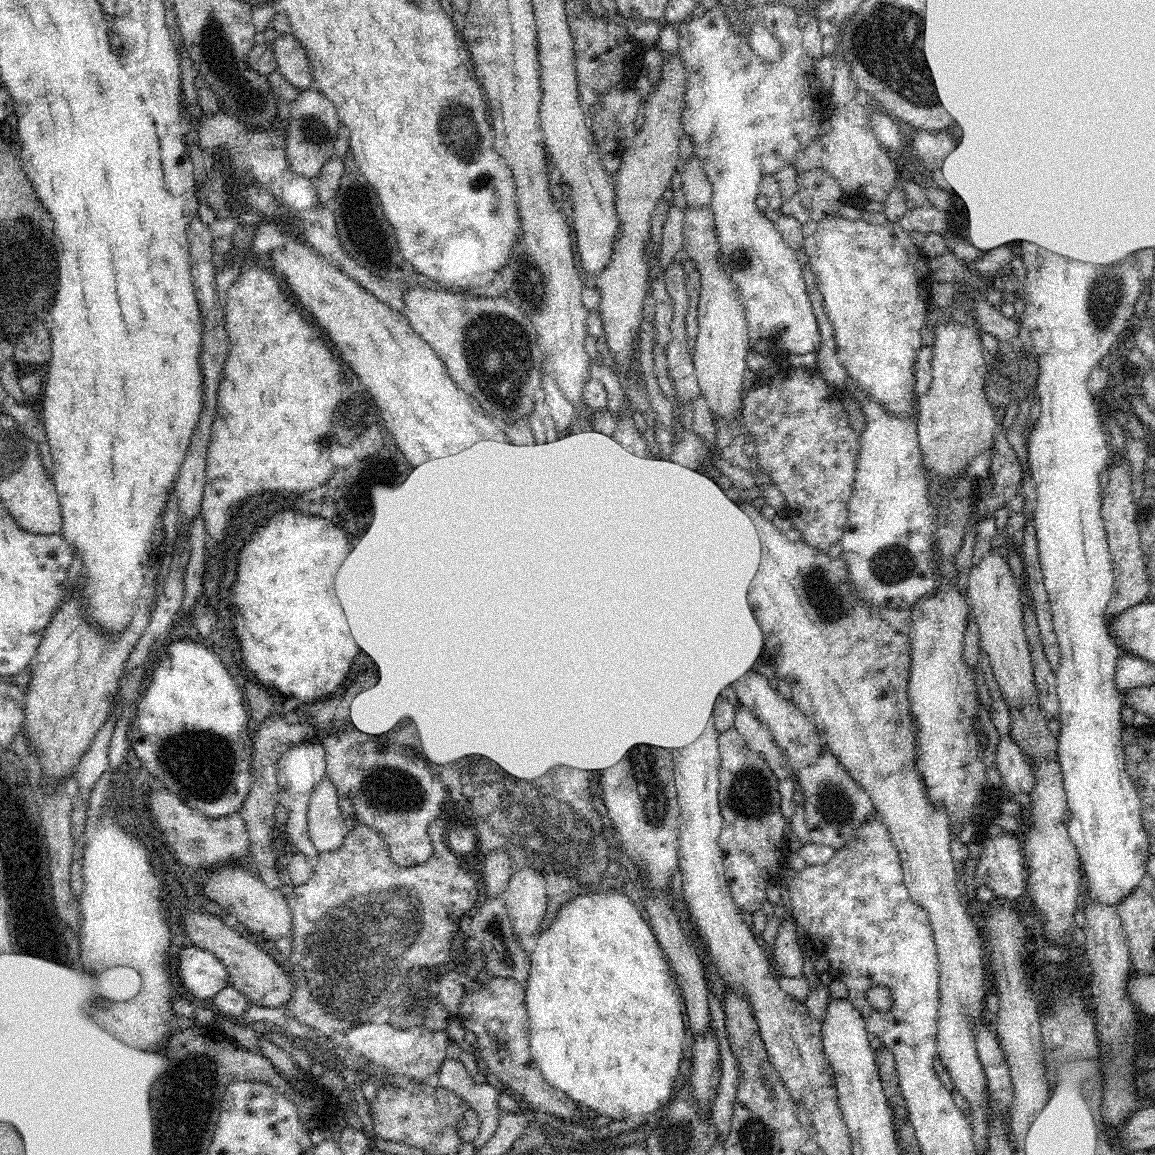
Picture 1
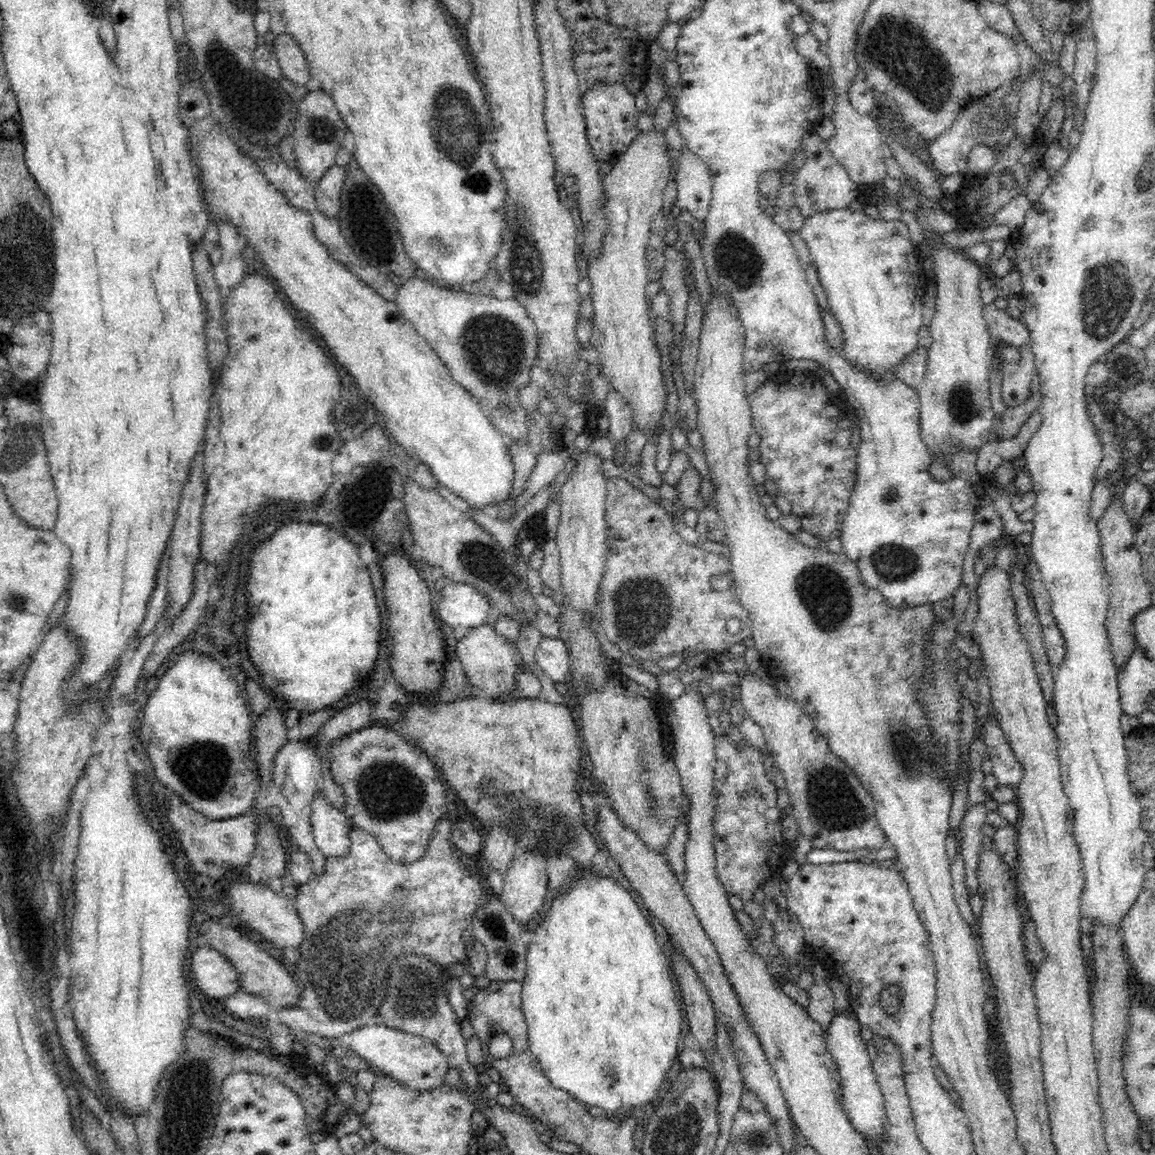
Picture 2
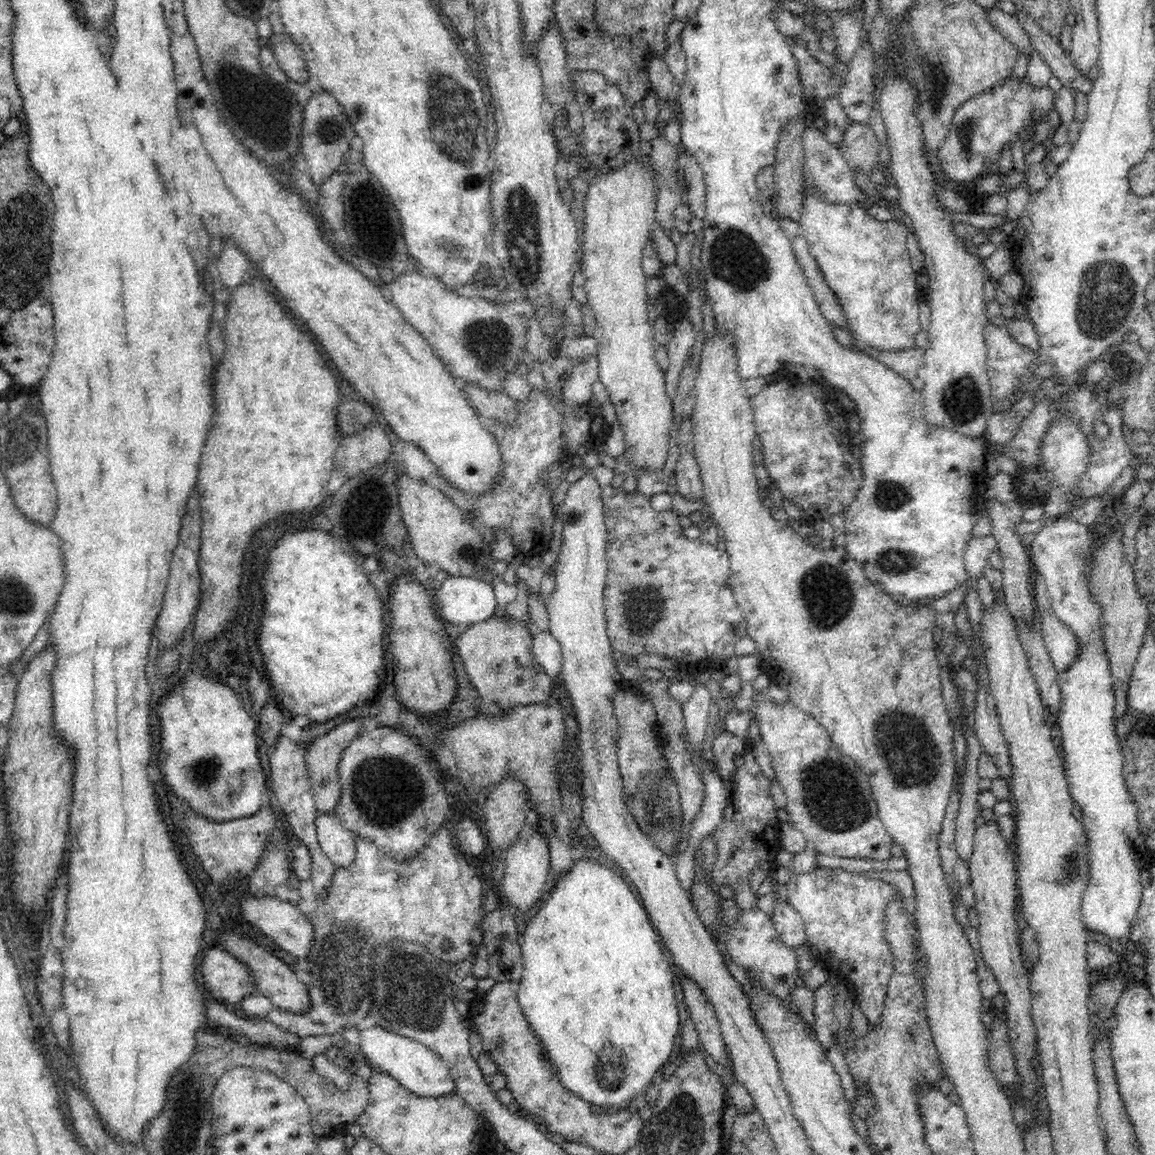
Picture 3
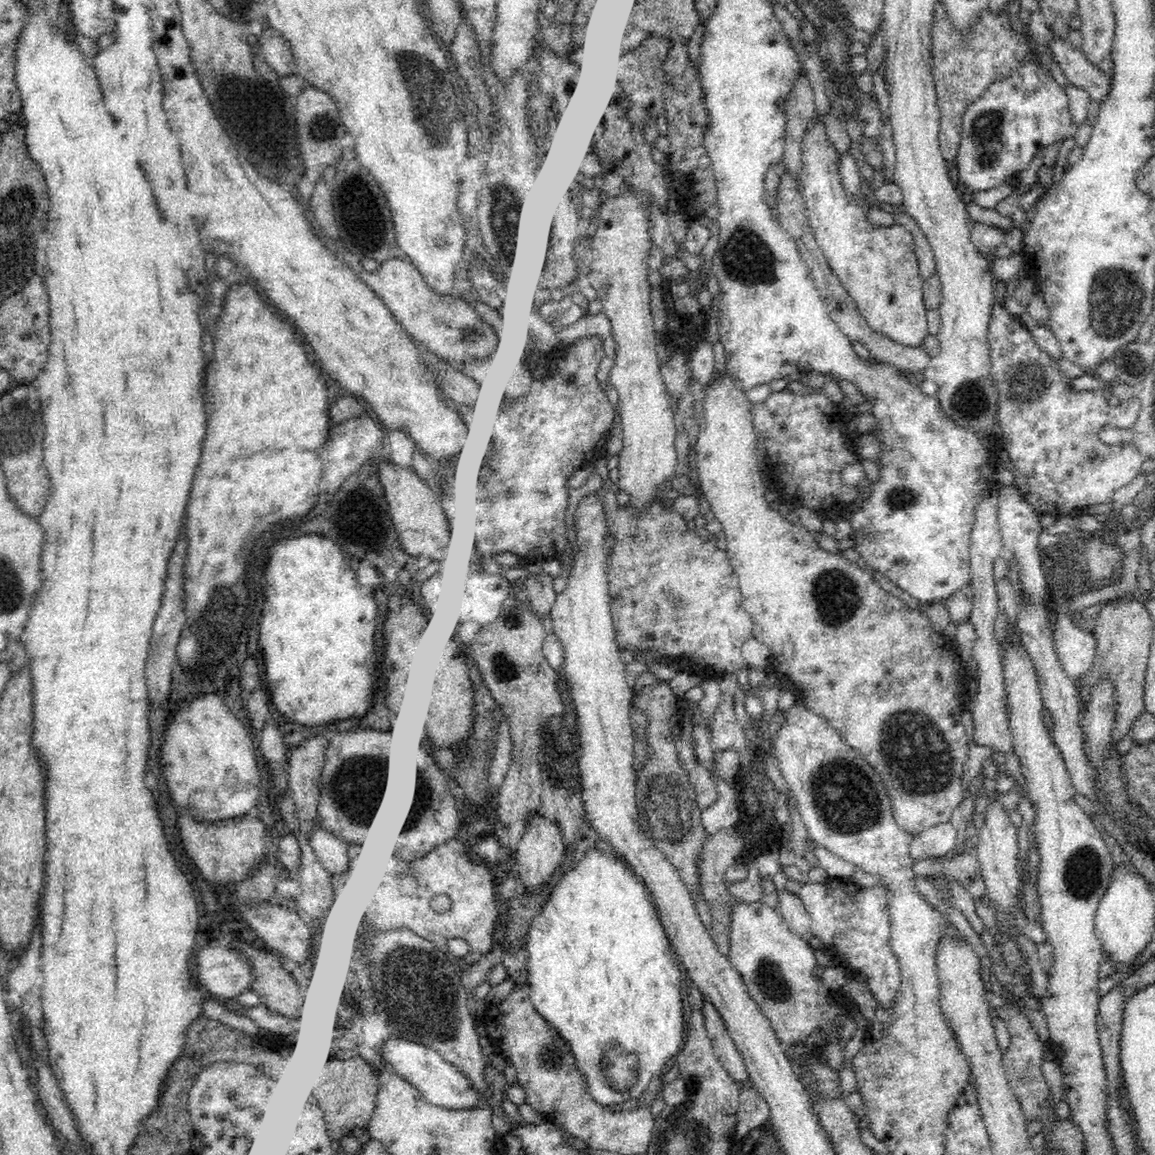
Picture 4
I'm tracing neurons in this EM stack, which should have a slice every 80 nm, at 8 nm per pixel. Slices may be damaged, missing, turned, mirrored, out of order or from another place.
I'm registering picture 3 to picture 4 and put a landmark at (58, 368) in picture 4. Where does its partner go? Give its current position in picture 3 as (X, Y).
(65, 370)

